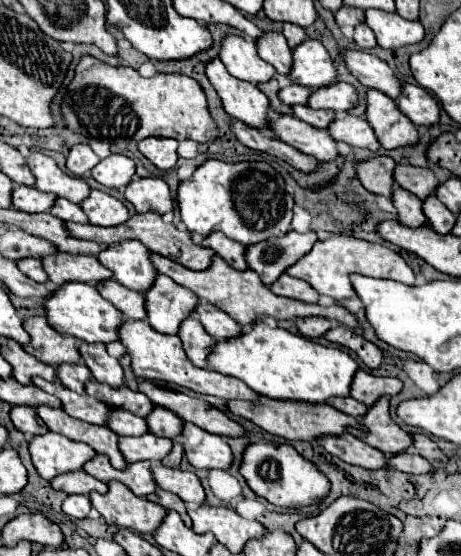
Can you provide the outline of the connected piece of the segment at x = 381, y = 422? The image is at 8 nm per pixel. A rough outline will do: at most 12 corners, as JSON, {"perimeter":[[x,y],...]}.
{"perimeter":[[380,398],[358,434],[384,454],[412,446],[412,434],[390,418],[388,398]]}

